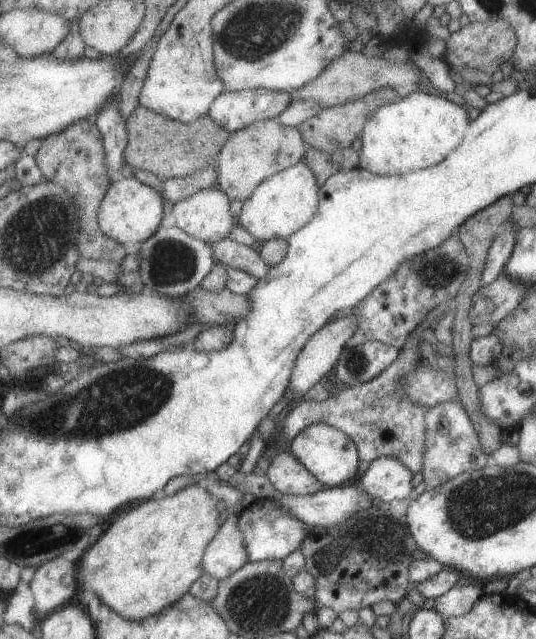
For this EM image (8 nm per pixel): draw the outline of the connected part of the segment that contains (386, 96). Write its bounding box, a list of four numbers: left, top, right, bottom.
[297,88,400,154]

